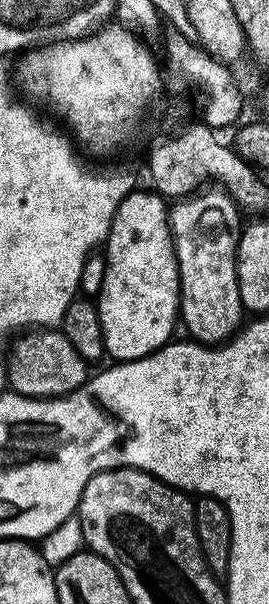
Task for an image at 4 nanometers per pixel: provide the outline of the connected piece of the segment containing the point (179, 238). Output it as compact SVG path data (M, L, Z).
M223 190L190 199L181 199L170 208L176 264L180 268L179 315L193 341L205 346L220 346L241 327L236 245L242 216L232 197Z

